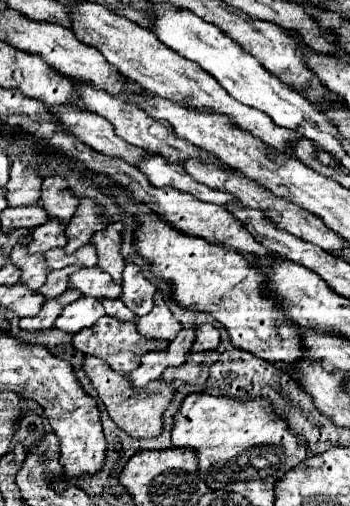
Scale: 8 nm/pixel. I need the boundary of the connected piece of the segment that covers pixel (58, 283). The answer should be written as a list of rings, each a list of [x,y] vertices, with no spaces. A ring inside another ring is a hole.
[[[67,266],[63,270],[55,270],[55,272],[49,272],[47,276],[47,282],[43,284],[43,288],[39,290],[45,298],[55,298],[59,296],[67,286],[69,286],[69,276],[73,272],[77,272],[79,266]]]

